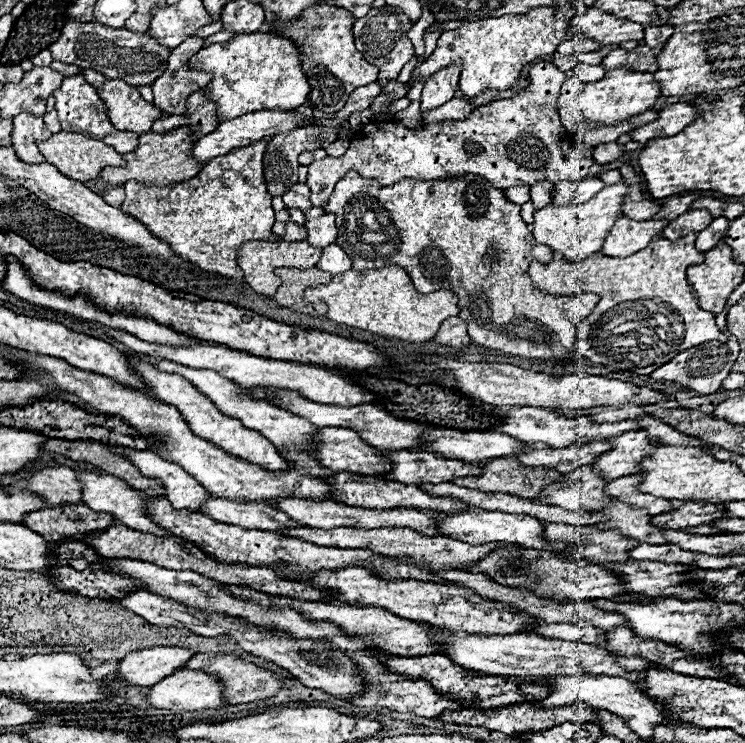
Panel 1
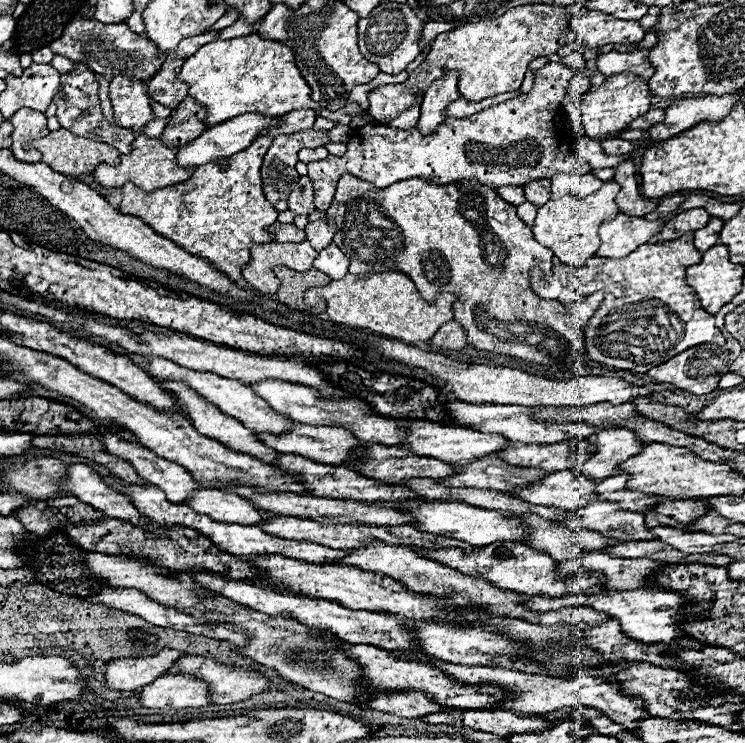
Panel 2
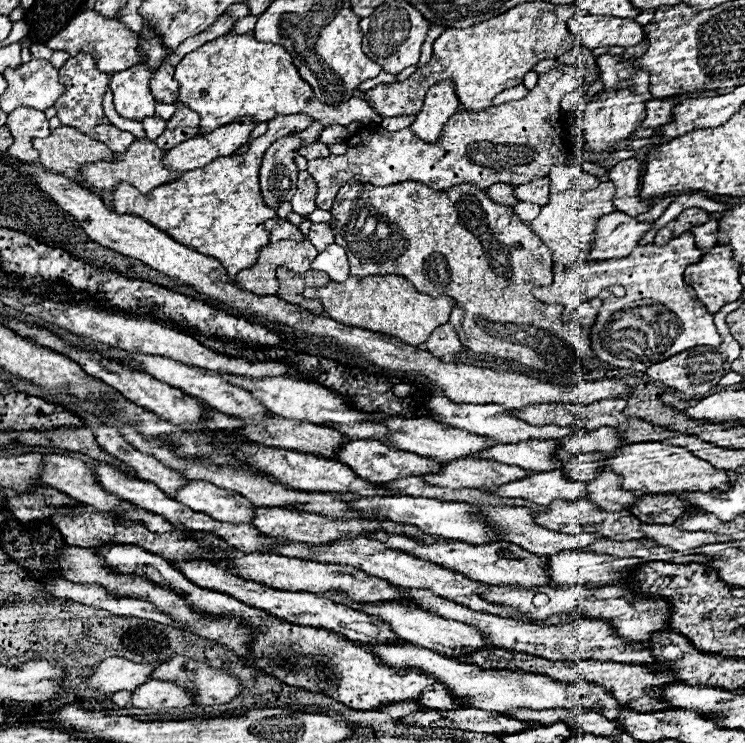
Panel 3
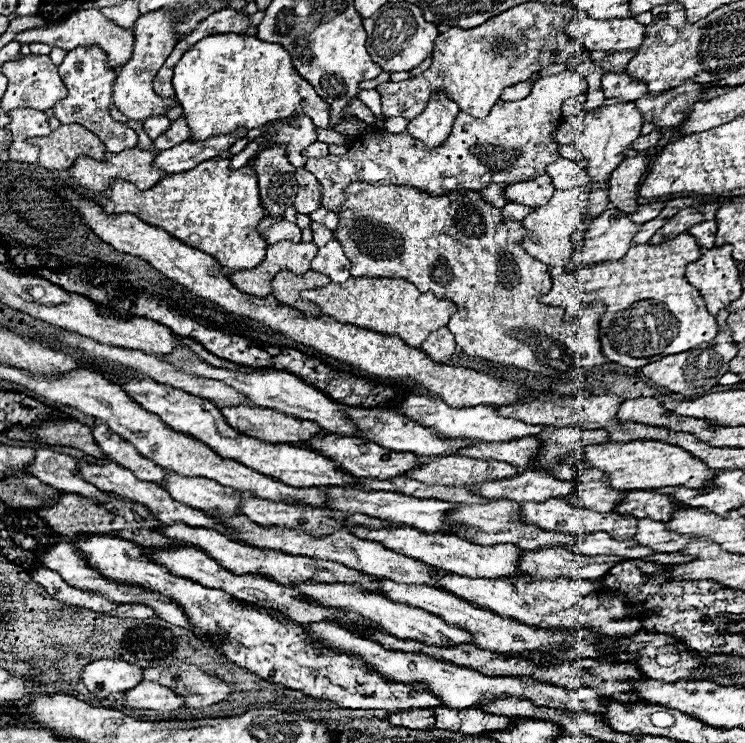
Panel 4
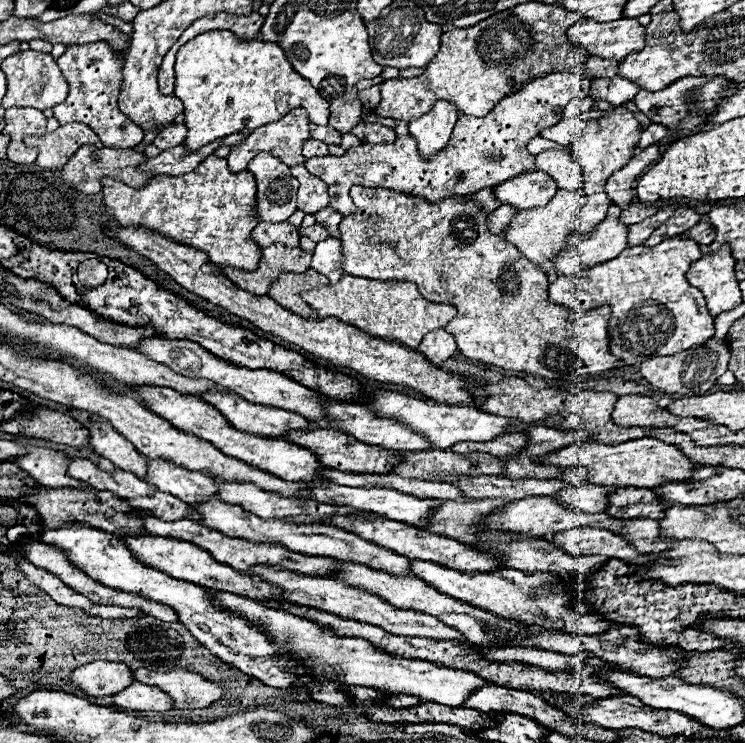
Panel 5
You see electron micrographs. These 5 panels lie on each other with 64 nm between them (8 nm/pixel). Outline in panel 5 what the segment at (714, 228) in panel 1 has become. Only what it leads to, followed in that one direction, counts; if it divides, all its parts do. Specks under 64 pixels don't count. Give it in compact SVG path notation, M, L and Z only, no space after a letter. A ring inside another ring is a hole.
M698 222L696 226L692 226L688 232L684 232L684 238L692 238L702 246L710 246L714 240L714 228L710 222Z

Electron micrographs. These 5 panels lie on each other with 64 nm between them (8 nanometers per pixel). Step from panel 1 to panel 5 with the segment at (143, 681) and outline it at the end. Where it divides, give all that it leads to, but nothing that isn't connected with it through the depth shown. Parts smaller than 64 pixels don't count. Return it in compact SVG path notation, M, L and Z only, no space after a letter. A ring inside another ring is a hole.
M96 660L76 668L70 680L90 696L110 696L134 682L134 670L122 662Z

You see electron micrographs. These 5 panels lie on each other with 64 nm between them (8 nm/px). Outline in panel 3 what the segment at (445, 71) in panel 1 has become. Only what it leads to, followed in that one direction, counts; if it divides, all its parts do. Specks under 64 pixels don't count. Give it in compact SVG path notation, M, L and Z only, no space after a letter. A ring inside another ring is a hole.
M442 80L428 90L422 112L416 116L410 128L416 132L418 138L434 142L438 140L446 120L450 120L450 116L456 114L456 108L458 96L454 92L454 84L450 80Z

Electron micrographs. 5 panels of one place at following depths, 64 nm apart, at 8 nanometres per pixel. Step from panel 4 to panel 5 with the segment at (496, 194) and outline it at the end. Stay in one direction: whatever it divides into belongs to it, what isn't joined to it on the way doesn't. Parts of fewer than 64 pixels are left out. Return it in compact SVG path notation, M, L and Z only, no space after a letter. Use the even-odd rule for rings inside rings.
M484 188L484 190L476 192L476 194L472 194L472 198L474 198L484 210L488 210L488 212L492 212L492 210L496 210L496 208L502 206L500 200L494 196L494 190L492 190L492 188Z

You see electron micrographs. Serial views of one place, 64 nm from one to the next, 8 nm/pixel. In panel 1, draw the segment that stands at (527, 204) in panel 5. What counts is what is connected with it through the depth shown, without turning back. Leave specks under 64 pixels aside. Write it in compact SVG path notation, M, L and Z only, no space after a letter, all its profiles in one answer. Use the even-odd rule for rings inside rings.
M536 182L530 186L530 200L540 210L546 204L552 204L554 200L554 186L550 182Z

